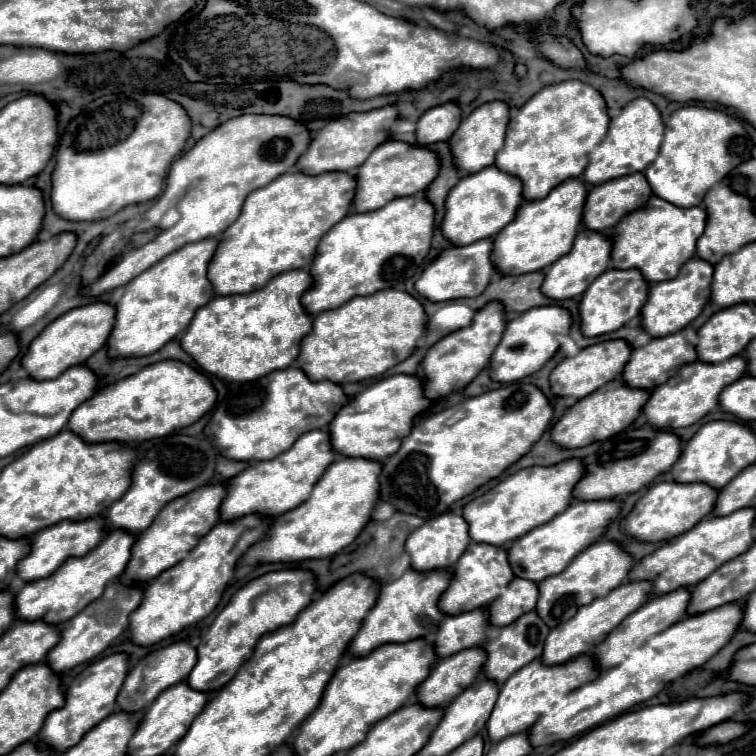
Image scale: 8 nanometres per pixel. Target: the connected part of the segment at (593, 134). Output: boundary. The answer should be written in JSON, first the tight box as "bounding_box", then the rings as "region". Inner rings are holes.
{"bounding_box":[494,81,610,199],"region":[[[582,81],[548,85],[518,109],[494,165],[522,179],[526,199],[544,199],[562,181],[582,175],[590,151],[606,137],[608,125],[610,117],[600,91]]]}

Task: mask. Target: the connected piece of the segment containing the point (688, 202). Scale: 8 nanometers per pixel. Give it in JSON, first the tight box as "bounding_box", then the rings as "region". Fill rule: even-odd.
{"bounding_box":[644,105,750,207],"region":[[[698,105],[680,107],[670,115],[660,153],[644,175],[654,195],[660,199],[674,203],[676,207],[696,207],[702,205],[710,187],[720,183],[736,165],[750,157],[746,143],[746,131],[734,117]]]}

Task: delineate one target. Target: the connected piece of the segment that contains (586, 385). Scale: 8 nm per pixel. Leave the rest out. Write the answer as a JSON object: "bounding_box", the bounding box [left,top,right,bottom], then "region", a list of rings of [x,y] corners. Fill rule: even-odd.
{"bounding_box":[550,339,632,399],"region":[[[612,339],[612,341],[602,341],[596,345],[590,345],[582,349],[576,357],[566,357],[550,375],[550,387],[554,395],[560,397],[576,397],[582,399],[608,381],[616,379],[622,375],[622,367],[626,367],[626,359],[630,359],[632,347],[624,339]]]}

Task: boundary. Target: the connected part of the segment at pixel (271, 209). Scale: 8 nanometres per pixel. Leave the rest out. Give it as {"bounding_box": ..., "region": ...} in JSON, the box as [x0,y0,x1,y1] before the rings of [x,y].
{"bounding_box":[208,171,356,293],"region":[[[290,171],[266,187],[252,191],[240,217],[222,233],[218,251],[208,265],[208,279],[214,285],[214,293],[250,293],[262,289],[272,277],[284,271],[308,269],[314,261],[320,237],[348,215],[356,187],[356,177],[344,171],[322,175]]]}

